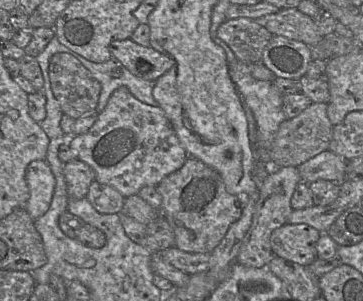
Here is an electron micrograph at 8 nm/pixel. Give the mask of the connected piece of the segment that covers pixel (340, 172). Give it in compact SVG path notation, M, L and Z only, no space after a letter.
M326 150L300 164L297 168L301 181L307 184L320 179L339 184L345 180L347 161L330 150Z

